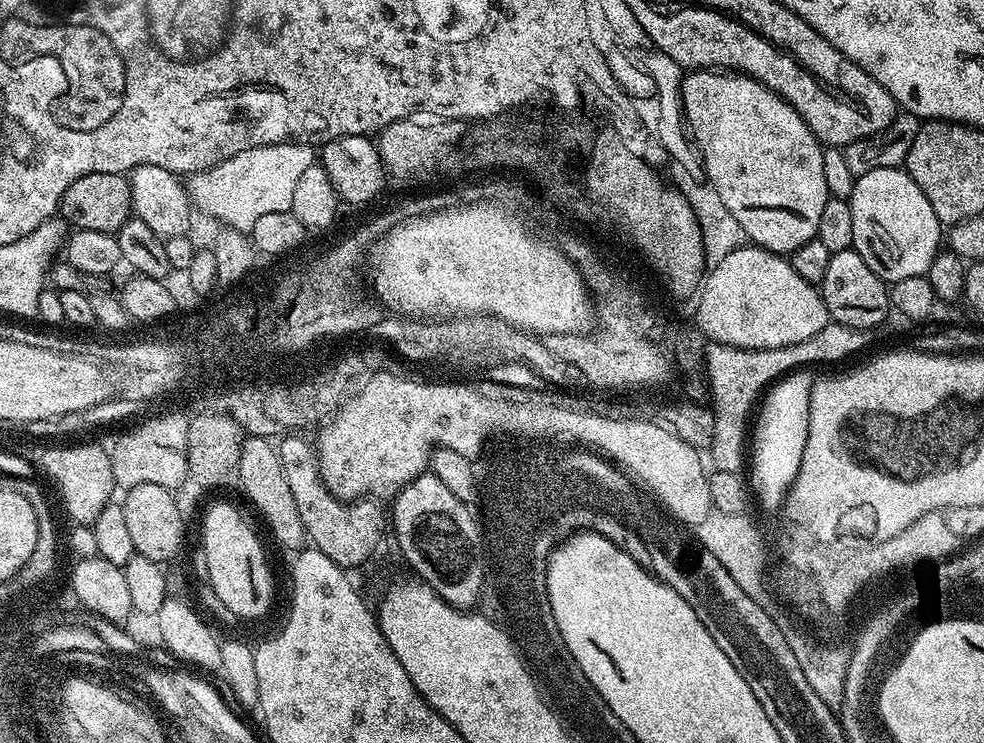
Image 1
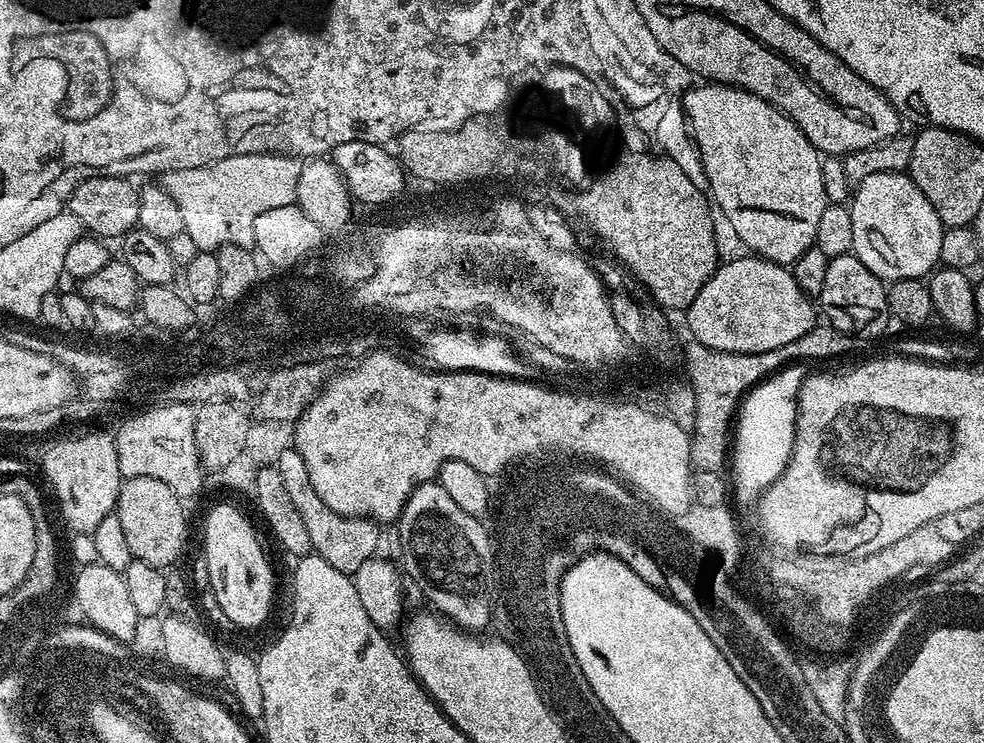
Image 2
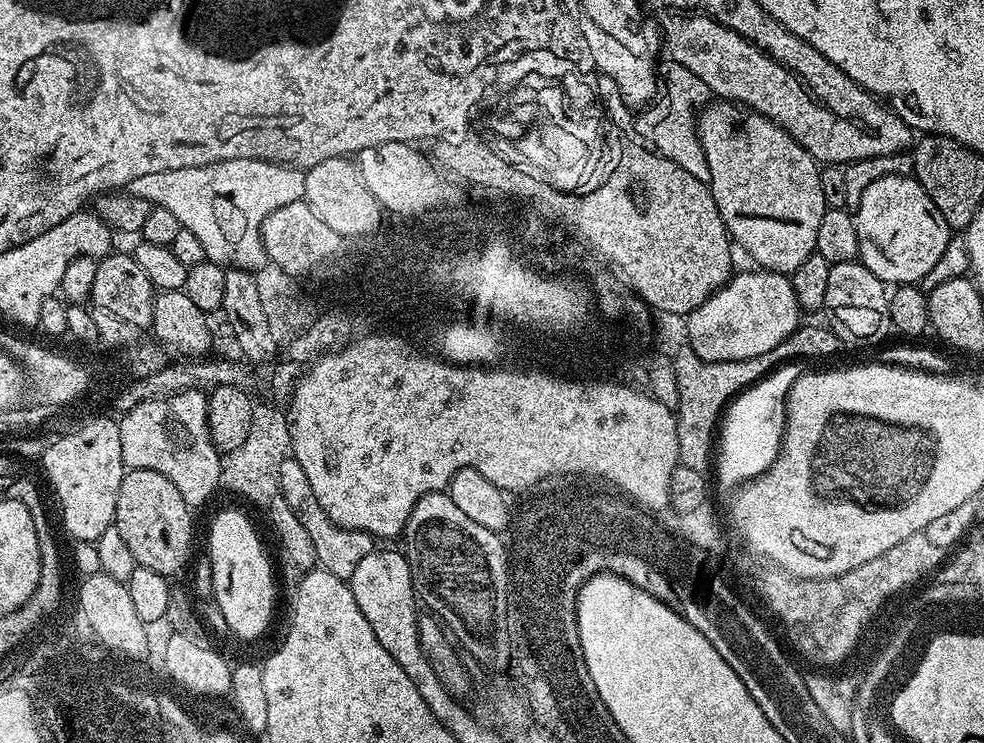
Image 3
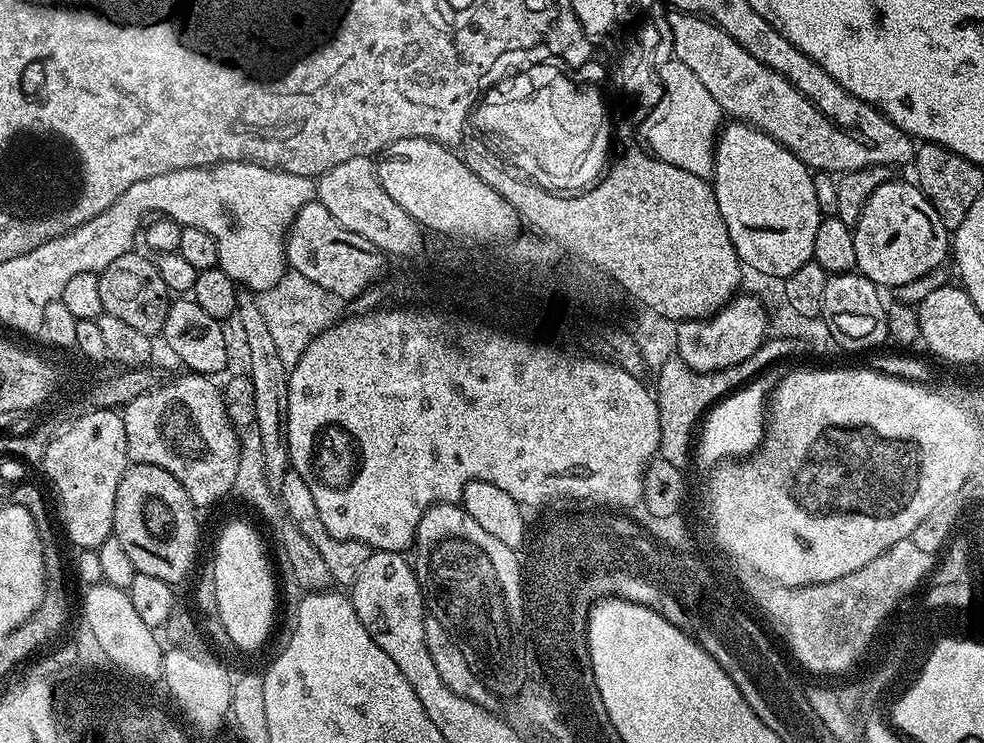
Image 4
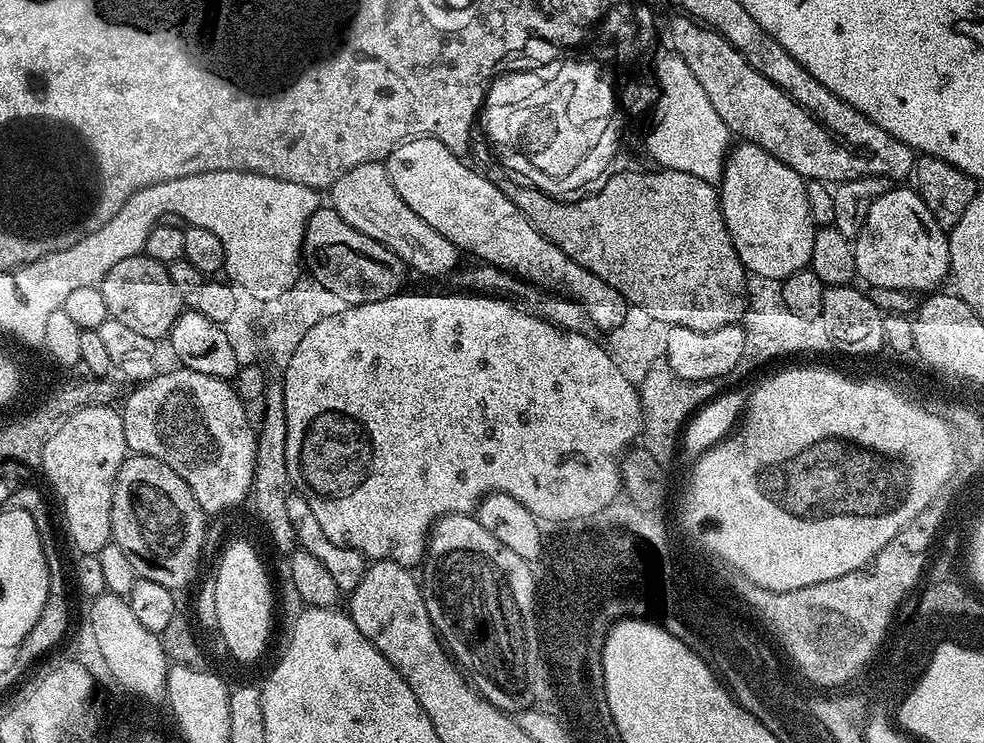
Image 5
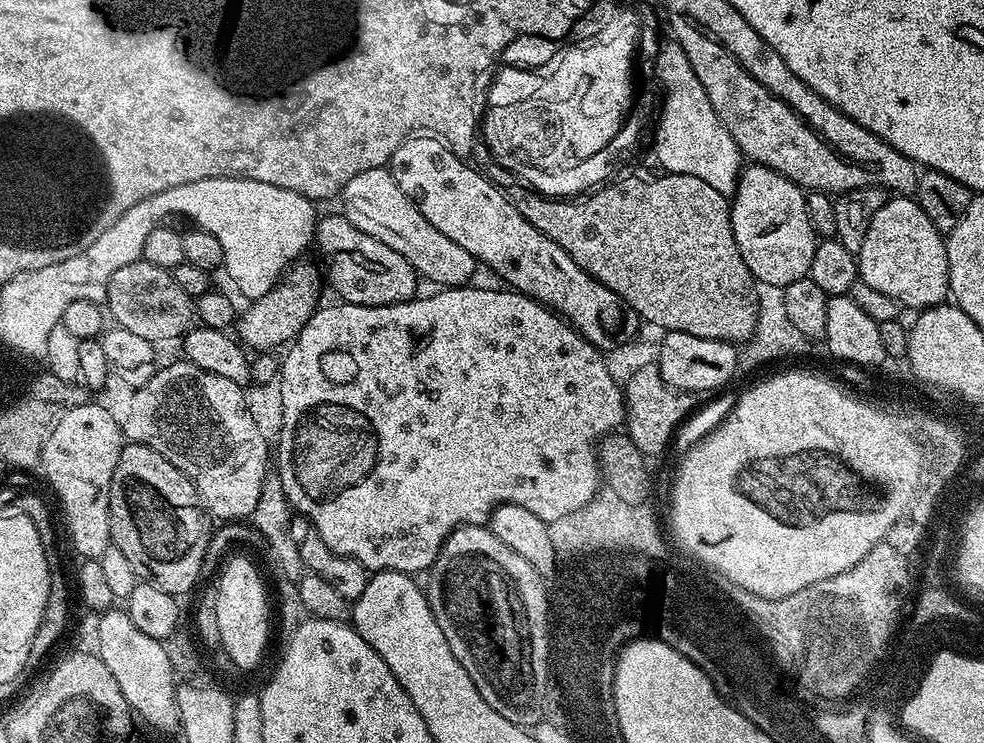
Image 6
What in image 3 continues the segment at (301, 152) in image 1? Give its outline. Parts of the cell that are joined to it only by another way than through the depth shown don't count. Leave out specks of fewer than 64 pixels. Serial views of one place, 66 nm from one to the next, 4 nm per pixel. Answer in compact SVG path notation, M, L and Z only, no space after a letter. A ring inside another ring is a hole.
M234 158L197 168L142 174L126 185L126 191L147 200L149 205L170 210L180 227L190 230L190 234L198 234L205 257L212 263L255 273L269 261L260 237L262 222L274 210L304 199L304 172L271 160Z

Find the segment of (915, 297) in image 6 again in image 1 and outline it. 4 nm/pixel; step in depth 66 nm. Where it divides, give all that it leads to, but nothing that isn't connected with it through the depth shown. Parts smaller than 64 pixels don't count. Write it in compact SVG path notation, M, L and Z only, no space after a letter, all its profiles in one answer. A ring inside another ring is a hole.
M903 167L870 170L870 174L858 176L850 203L854 214L852 247L874 274L891 282L927 273L942 248L942 225L926 194Z

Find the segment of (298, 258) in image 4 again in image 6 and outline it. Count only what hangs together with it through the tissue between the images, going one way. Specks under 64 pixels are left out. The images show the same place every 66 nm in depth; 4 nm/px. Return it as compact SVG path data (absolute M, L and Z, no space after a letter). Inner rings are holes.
M342 214L321 215L317 219L314 248L320 251L320 256L324 259L322 268L326 273L327 287L329 284L340 295L337 297L343 303L390 306L406 302L417 295L418 274L412 269L410 262L406 262L406 258L402 258L398 250L390 250L386 242L378 242L378 238L358 230L358 226L354 226Z

